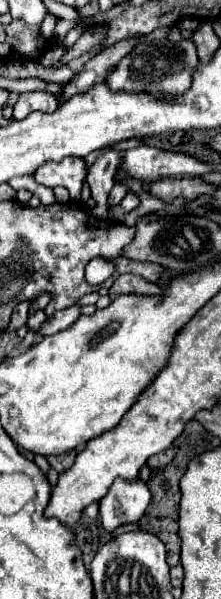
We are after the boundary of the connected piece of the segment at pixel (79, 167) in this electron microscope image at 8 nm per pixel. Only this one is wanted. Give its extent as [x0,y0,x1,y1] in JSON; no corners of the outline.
[34,157,86,201]

